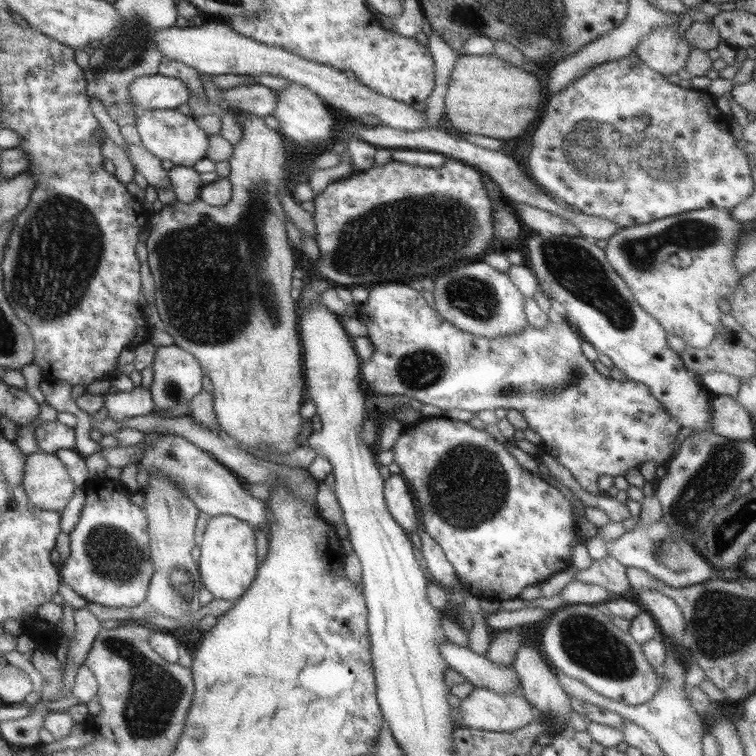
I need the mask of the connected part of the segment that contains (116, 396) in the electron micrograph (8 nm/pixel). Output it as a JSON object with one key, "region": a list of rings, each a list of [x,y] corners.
{"region":[[[135,387],[129,392],[103,394],[103,406],[107,410],[107,416],[120,424],[123,419],[146,415],[154,412],[149,388]]]}

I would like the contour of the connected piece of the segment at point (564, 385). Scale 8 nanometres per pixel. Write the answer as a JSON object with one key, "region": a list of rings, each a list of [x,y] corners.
{"region":[[[383,283],[368,288],[368,297],[365,302],[355,303],[357,305],[356,318],[362,322],[367,329],[366,337],[373,344],[373,352],[371,357],[366,361],[361,361],[360,370],[362,379],[367,382],[371,388],[371,392],[375,396],[377,394],[403,394],[418,400],[421,404],[431,404],[441,411],[458,408],[459,410],[467,410],[467,412],[477,413],[479,410],[489,410],[495,408],[503,408],[506,411],[515,410],[523,414],[527,427],[535,431],[541,437],[543,452],[552,458],[555,458],[576,480],[576,484],[588,494],[597,497],[601,495],[598,490],[597,479],[603,474],[616,477],[623,476],[629,469],[639,468],[640,465],[648,461],[656,463],[656,467],[661,471],[665,464],[673,455],[672,446],[678,441],[678,433],[681,428],[673,421],[673,416],[669,416],[663,406],[651,396],[649,388],[640,382],[627,379],[627,381],[615,381],[611,377],[605,377],[595,371],[593,362],[583,356],[581,347],[579,346],[579,332],[574,329],[566,319],[561,323],[553,323],[549,321],[545,327],[535,328],[531,325],[525,325],[519,333],[507,334],[497,338],[487,338],[472,335],[467,331],[461,331],[453,326],[450,322],[443,320],[426,301],[420,292],[414,288],[410,288],[407,284],[402,283]]]}

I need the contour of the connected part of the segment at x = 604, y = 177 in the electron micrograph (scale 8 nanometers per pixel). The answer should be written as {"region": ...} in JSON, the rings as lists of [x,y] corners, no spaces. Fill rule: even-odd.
{"region":[[[633,52],[625,58],[597,64],[587,70],[577,81],[569,84],[555,95],[551,95],[551,98],[547,100],[540,119],[531,132],[531,147],[526,163],[529,177],[533,178],[549,196],[557,196],[569,208],[574,208],[581,213],[603,217],[614,224],[619,224],[621,228],[633,226],[633,224],[645,224],[645,222],[659,220],[663,216],[681,214],[687,210],[701,210],[708,207],[733,208],[753,192],[753,180],[747,163],[748,158],[742,149],[735,144],[735,140],[729,132],[729,118],[714,106],[714,100],[715,98],[705,91],[679,88],[679,86],[667,82],[663,75],[659,75],[655,70],[643,64]]]}

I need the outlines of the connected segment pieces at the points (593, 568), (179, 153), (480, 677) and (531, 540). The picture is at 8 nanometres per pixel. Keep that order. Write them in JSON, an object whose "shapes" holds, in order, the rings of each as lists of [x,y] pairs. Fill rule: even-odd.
{"shapes":[[[[607,554],[600,560],[592,560],[586,570],[577,571],[572,579],[605,587],[611,598],[621,598],[623,591],[630,588],[626,578],[626,568]]],[[[147,109],[141,111],[134,127],[140,138],[140,145],[159,160],[169,160],[175,166],[192,167],[196,160],[206,156],[209,136],[194,122],[193,116],[186,116],[177,109]]],[[[448,640],[439,643],[439,654],[449,669],[459,672],[474,687],[495,693],[521,693],[519,676],[511,665],[493,664],[485,654],[475,654],[468,646]]],[[[444,415],[439,417],[422,416],[417,422],[409,426],[404,425],[402,434],[395,440],[392,446],[393,462],[399,467],[400,475],[407,481],[407,485],[412,491],[412,496],[417,503],[419,511],[419,526],[441,547],[446,556],[446,560],[453,566],[459,583],[476,596],[479,600],[509,600],[531,584],[545,582],[550,576],[565,571],[571,566],[571,548],[577,535],[577,523],[573,521],[571,504],[567,498],[561,494],[557,488],[543,481],[539,474],[534,475],[524,470],[509,454],[505,443],[494,440],[484,430],[476,430],[468,423],[459,422],[456,419],[446,418]]]]}

